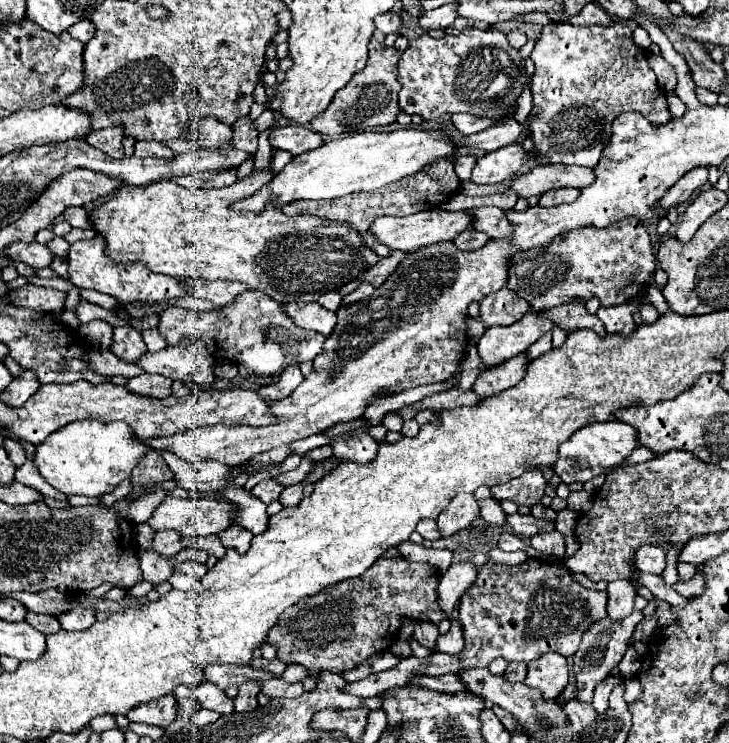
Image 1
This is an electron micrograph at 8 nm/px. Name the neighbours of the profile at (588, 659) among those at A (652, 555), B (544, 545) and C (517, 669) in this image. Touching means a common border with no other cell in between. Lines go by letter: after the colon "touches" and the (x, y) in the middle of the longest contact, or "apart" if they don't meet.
A: apart
B: apart
C: apart

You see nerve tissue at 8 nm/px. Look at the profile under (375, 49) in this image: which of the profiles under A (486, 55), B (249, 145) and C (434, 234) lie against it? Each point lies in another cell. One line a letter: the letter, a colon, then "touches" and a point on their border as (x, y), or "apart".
A: touches (398, 82)
B: apart
C: apart

